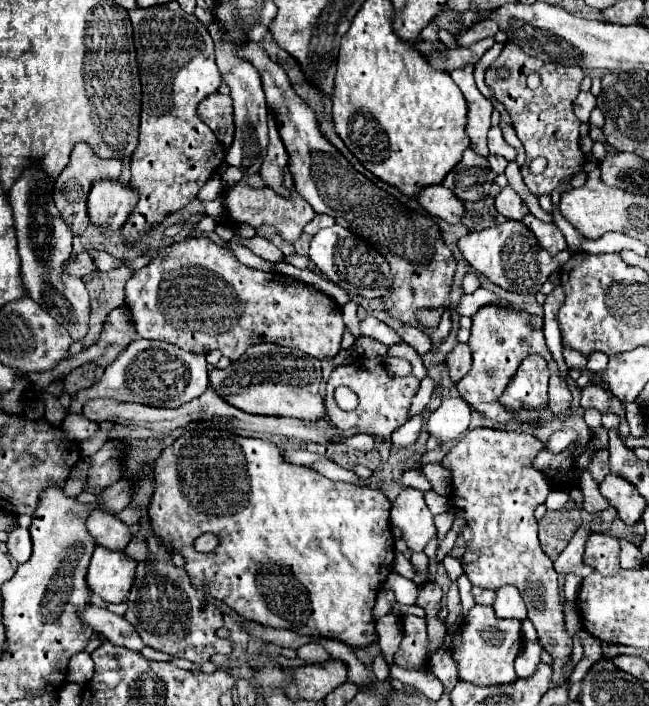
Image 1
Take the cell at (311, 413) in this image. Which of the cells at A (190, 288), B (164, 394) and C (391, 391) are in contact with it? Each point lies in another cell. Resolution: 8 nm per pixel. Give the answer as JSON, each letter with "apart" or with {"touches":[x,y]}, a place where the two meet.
{"A":{"touches":[279,345]},"B":{"touches":[208,379]},"C":{"touches":[324,405]}}

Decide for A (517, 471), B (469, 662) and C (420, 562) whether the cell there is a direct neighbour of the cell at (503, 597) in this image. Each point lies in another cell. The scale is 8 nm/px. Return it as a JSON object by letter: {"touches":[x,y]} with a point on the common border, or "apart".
{"A":{"touches":[519,594]},"B":{"touches":[503,618]},"C":"apart"}

